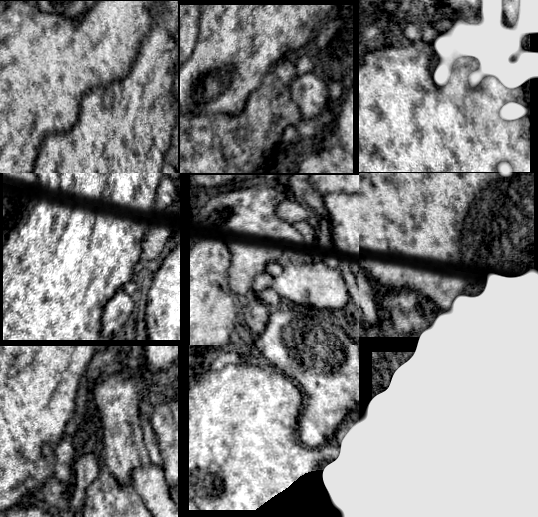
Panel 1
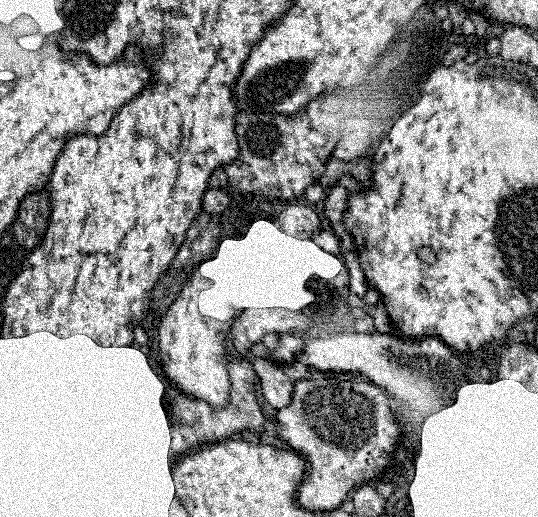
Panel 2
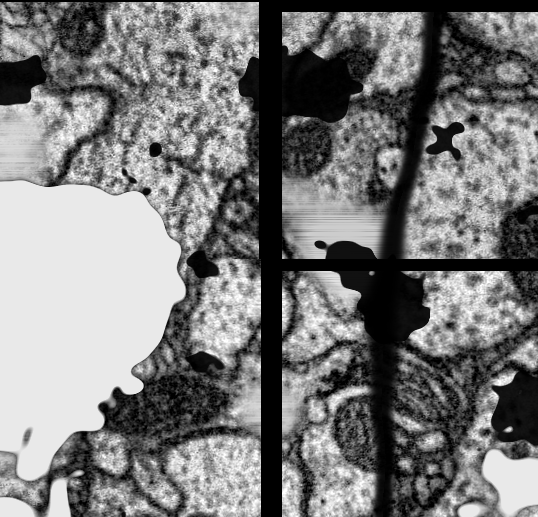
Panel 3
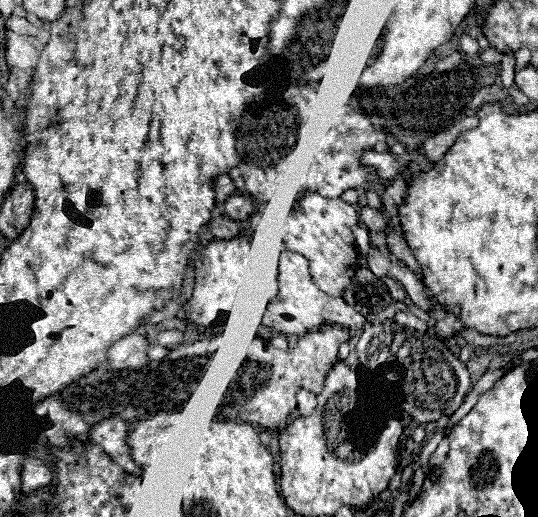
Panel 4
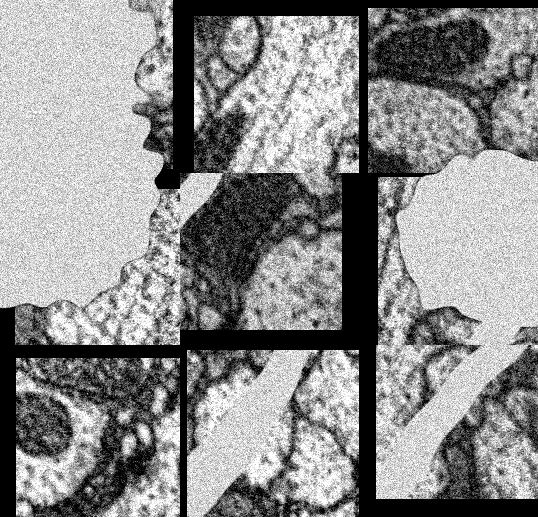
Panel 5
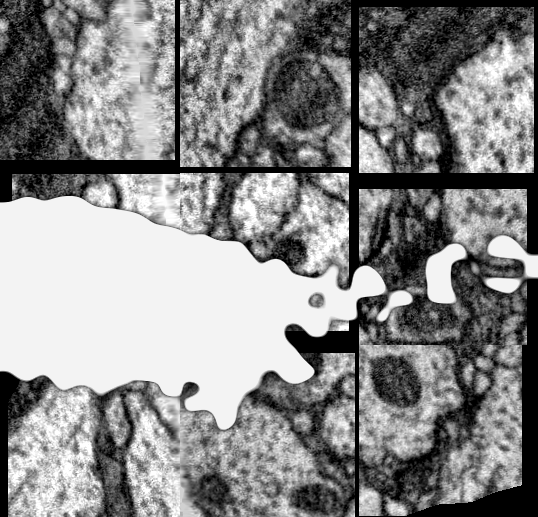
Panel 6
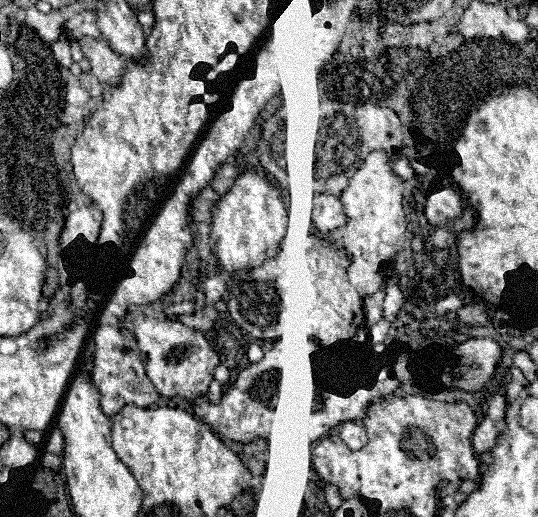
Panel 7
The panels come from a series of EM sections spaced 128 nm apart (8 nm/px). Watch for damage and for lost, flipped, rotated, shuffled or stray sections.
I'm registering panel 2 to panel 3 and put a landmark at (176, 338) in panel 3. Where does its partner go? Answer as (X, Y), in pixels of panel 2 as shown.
(154, 332)

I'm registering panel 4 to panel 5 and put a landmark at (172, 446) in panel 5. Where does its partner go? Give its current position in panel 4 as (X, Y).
(458, 447)

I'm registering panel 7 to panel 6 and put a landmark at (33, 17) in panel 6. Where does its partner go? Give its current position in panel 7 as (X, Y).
(50, 55)

